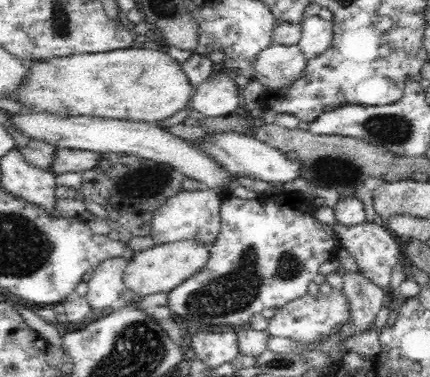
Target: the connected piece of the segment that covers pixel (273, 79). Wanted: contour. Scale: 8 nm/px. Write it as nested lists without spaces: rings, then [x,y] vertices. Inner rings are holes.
[[[272,44],[257,56],[254,77],[258,78],[264,89],[288,86],[304,71],[308,60],[298,44]]]

